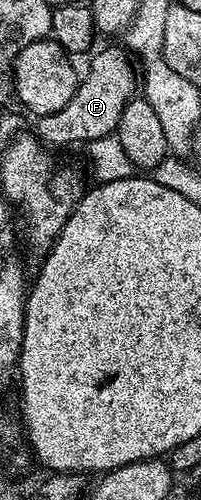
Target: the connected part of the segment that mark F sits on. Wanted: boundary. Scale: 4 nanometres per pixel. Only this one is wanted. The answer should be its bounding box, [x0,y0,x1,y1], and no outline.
[36,47,136,150]

